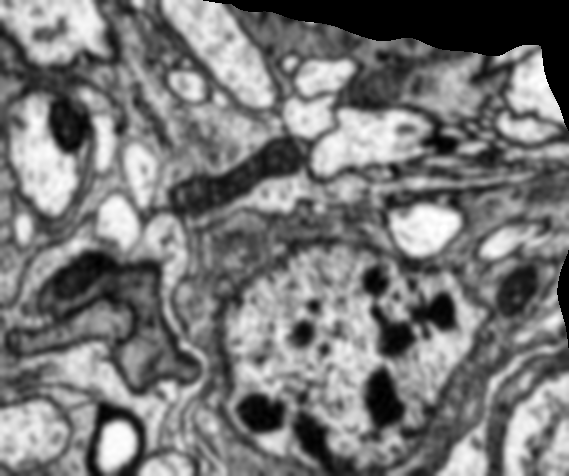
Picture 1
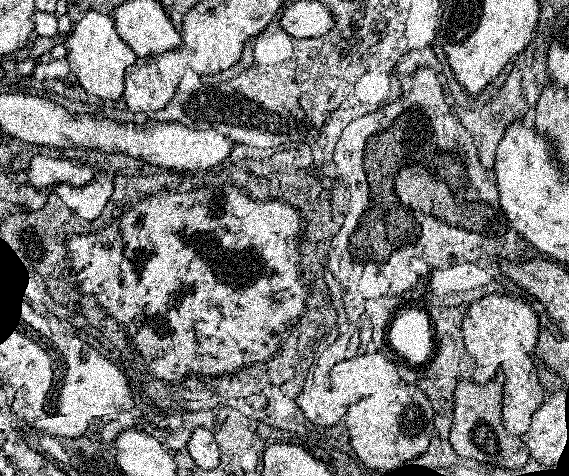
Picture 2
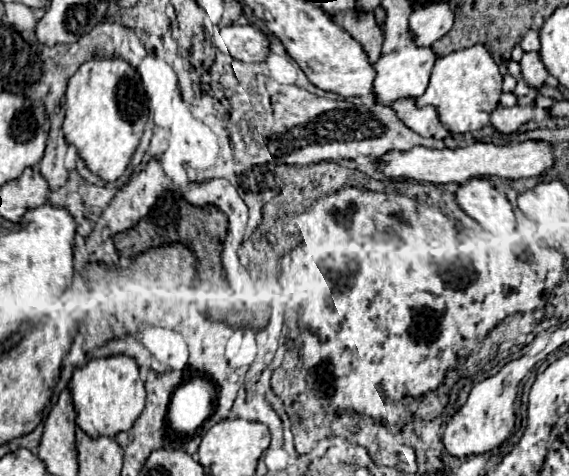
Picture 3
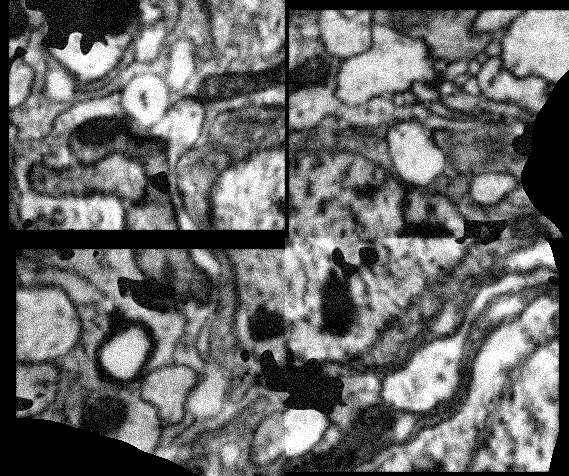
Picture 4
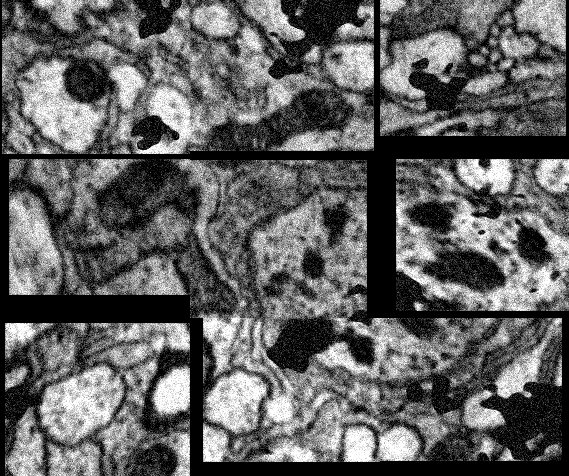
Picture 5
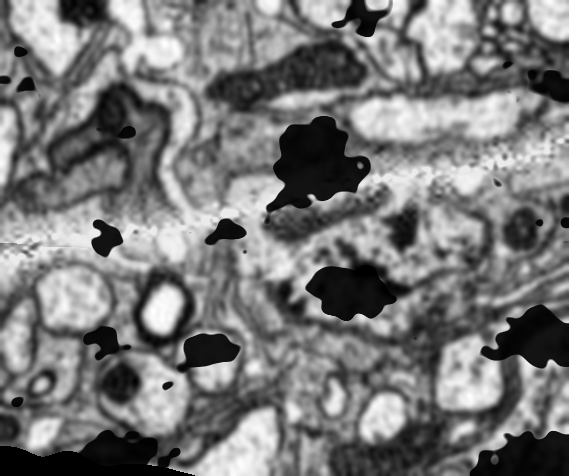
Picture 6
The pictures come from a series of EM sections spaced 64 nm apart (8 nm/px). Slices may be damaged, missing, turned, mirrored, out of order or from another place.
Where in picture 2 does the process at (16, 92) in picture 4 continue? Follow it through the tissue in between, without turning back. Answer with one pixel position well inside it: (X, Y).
(558, 115)

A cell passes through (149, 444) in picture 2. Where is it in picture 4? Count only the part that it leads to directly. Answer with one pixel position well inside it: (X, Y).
(301, 427)

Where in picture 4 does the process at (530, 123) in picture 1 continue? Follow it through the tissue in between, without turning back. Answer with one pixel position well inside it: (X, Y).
(535, 95)

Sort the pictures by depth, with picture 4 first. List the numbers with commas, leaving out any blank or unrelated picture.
4, 1, 5, 3, 6, 2

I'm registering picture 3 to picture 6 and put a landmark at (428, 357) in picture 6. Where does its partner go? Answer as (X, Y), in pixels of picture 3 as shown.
(446, 404)

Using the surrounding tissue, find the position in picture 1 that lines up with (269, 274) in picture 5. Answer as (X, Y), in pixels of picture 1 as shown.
(251, 341)

